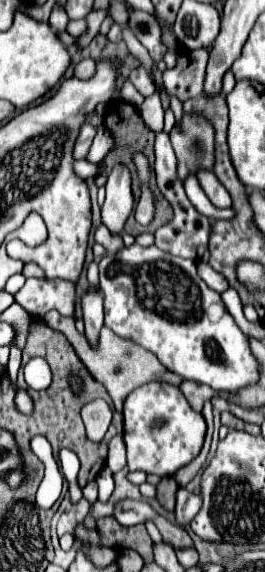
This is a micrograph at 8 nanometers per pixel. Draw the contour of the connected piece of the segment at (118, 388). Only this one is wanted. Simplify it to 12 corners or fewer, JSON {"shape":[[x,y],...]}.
{"shape":[[48,311],[90,375],[122,411],[130,391],[150,381],[178,385],[150,351],[106,327],[92,349],[74,319]]}

